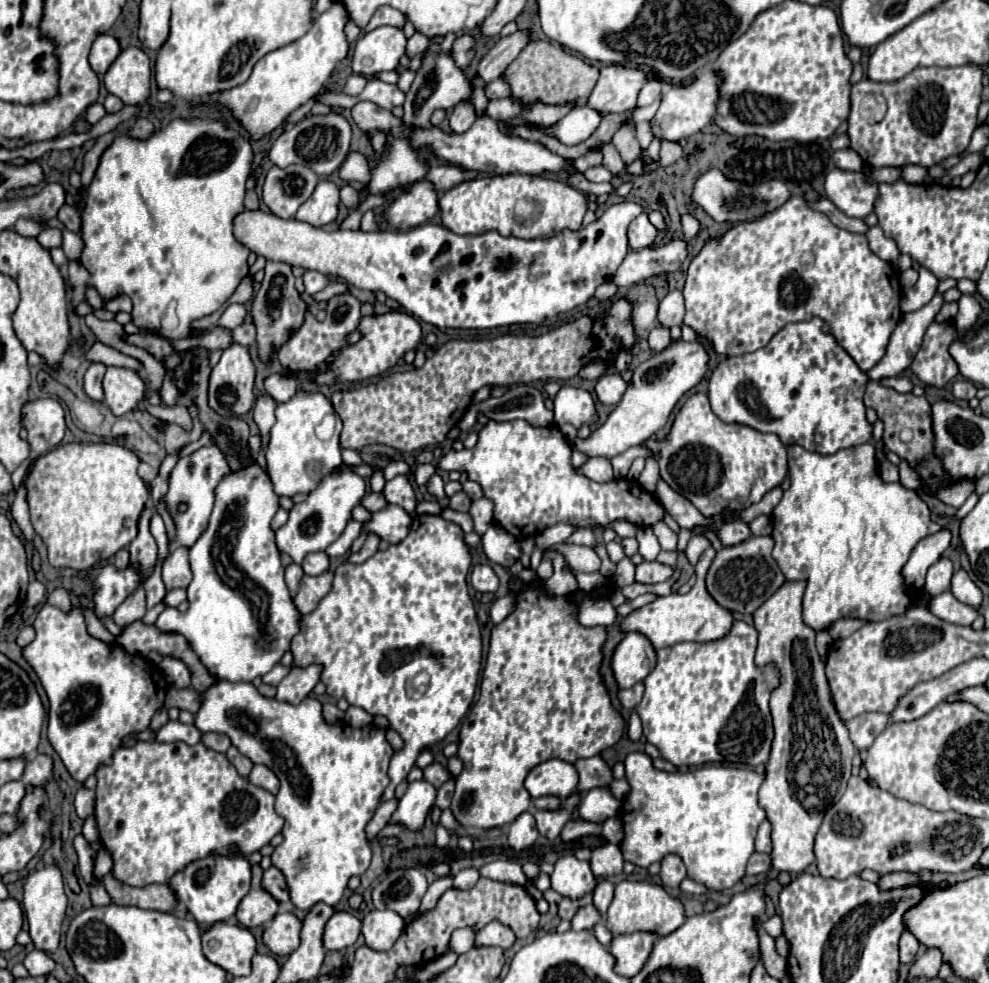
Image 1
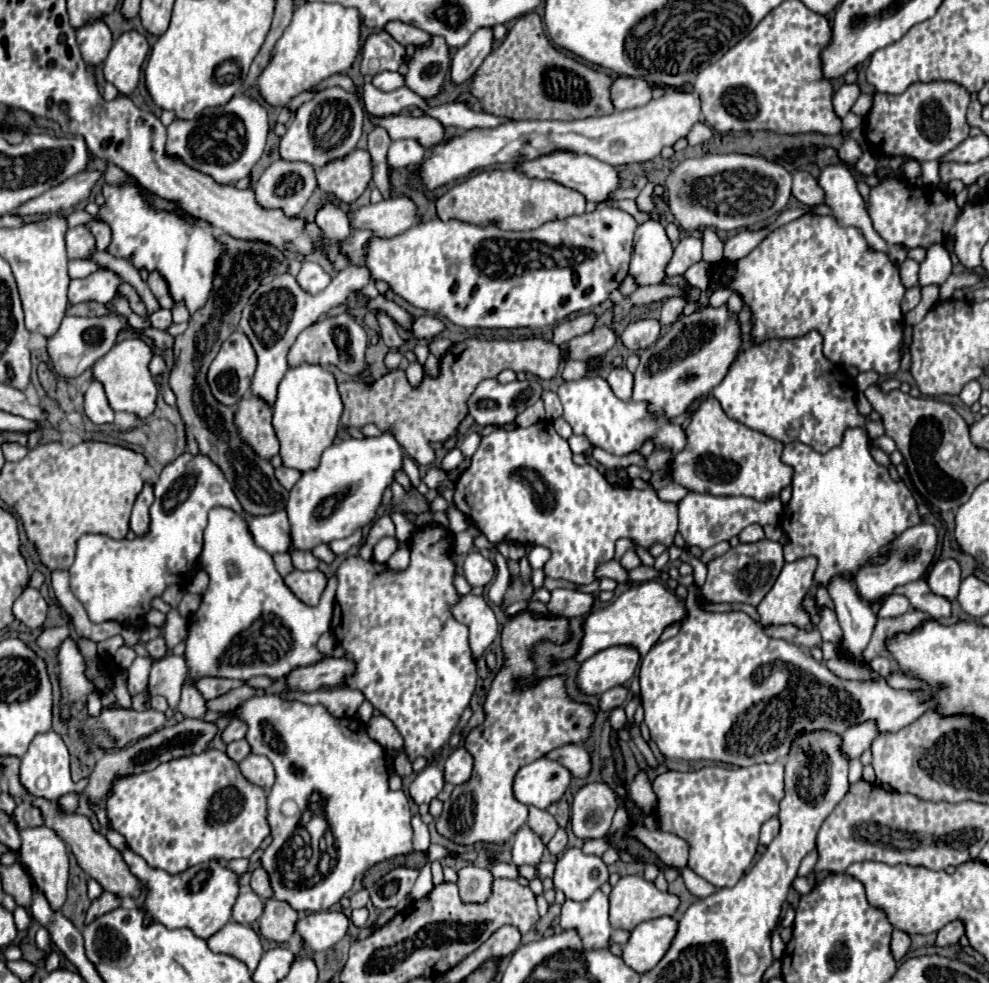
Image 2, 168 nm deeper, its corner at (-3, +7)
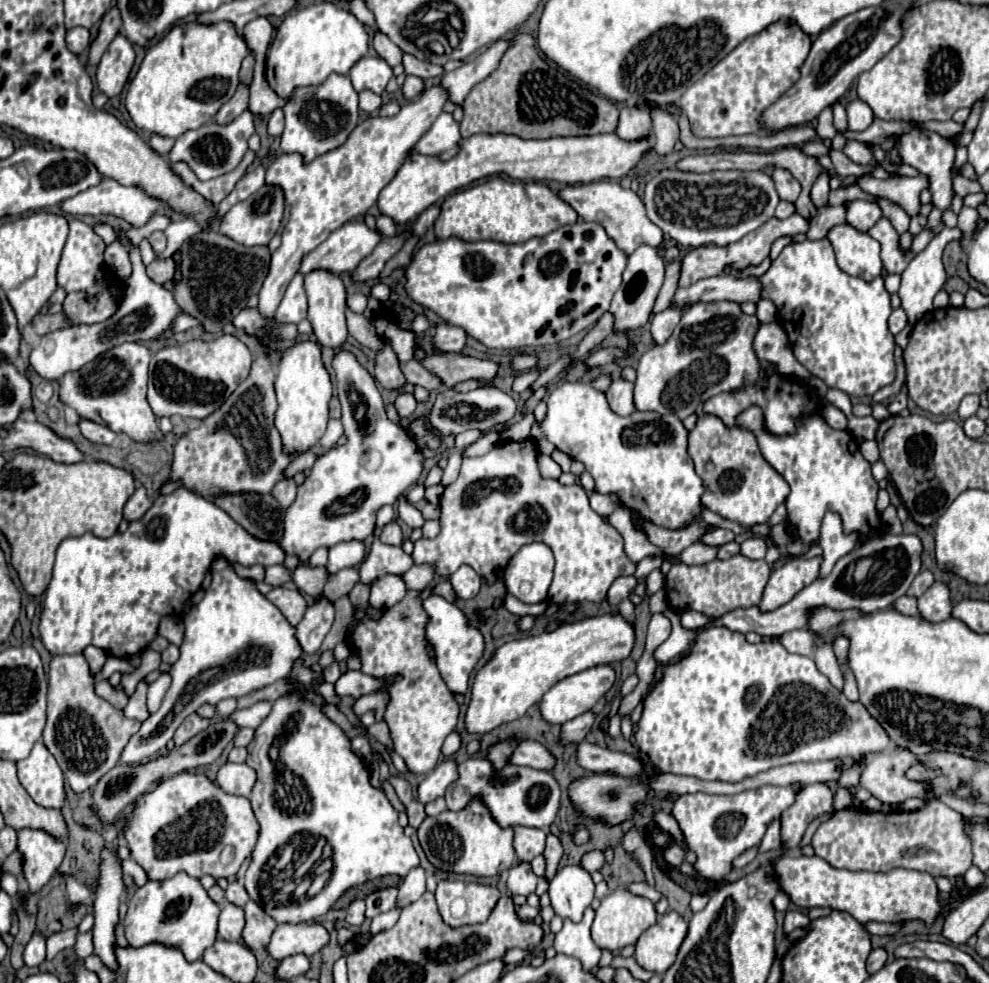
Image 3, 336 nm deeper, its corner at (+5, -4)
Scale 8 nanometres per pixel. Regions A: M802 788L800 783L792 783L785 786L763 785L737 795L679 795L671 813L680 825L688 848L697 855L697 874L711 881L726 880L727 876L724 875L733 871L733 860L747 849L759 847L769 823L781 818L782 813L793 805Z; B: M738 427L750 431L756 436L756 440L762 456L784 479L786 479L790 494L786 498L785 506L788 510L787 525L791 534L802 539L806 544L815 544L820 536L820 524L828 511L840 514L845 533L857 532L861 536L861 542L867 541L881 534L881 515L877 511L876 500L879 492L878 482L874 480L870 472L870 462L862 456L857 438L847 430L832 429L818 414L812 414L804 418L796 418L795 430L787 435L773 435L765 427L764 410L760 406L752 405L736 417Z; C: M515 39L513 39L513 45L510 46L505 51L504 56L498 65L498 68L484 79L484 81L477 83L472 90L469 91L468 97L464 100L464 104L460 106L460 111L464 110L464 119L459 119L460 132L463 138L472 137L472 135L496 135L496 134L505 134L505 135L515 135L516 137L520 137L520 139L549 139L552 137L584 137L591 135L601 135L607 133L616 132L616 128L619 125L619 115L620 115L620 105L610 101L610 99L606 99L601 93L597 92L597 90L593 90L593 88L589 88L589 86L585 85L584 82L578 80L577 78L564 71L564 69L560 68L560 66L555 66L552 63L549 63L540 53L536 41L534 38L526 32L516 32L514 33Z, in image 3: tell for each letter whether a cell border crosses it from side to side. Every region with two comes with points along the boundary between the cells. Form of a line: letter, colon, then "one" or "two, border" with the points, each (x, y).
A: one
B: one
C: one

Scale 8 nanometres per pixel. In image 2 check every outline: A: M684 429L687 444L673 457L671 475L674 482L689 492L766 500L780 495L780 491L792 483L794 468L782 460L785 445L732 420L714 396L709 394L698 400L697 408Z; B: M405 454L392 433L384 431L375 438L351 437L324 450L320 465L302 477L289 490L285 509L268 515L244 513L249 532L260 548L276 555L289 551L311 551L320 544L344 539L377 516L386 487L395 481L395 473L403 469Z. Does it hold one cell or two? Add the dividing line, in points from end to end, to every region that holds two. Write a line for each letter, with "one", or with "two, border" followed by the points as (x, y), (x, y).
A: one
B: two, border (285, 508), (289, 523), (291, 550)

